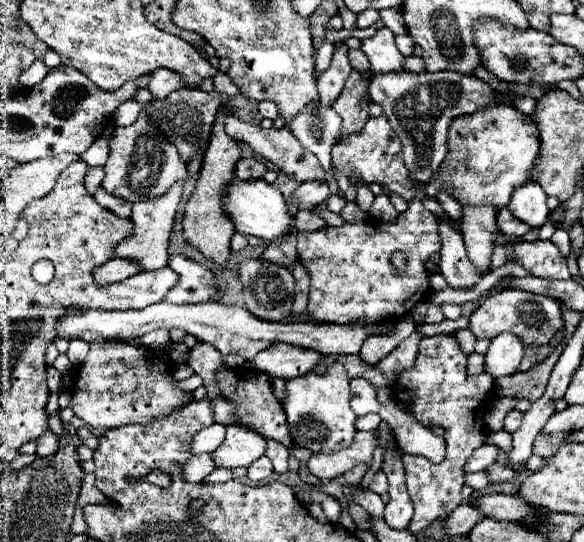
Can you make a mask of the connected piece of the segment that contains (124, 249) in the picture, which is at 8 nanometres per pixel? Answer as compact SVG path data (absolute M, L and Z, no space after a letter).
M177 182L177 184L173 184L171 192L167 192L163 198L135 204L133 206L133 216L131 216L133 232L131 232L131 236L123 238L115 246L113 256L123 258L123 260L133 260L135 264L141 264L143 272L161 270L163 266L167 266L167 256L169 256L167 254L167 242L169 242L169 236L171 236L173 218L175 218L175 210L177 210L181 192L183 192L183 182Z

